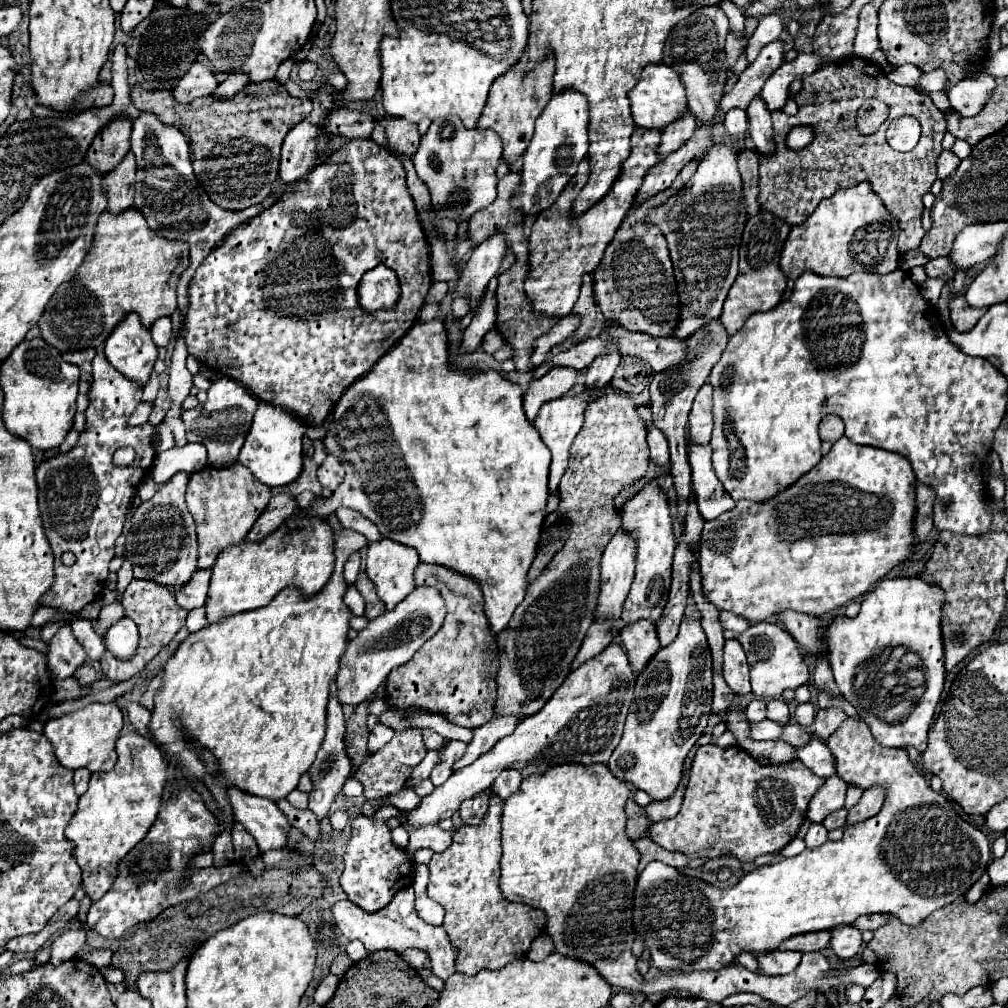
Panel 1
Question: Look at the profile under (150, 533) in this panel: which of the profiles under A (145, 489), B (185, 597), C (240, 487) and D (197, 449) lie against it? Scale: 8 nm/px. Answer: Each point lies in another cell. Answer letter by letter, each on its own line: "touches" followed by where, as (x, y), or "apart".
A: touches (153, 495)
B: touches (186, 582)
C: touches (193, 520)
D: touches (174, 474)

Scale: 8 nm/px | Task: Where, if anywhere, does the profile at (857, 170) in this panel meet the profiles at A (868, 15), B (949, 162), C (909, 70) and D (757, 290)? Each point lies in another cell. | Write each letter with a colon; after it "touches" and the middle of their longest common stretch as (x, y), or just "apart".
A: touches (860, 57)
B: touches (935, 163)
C: touches (897, 83)
D: touches (777, 216)

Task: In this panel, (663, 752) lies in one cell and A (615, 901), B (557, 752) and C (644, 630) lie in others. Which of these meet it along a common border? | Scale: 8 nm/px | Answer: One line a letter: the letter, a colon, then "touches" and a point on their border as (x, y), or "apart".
A: touches (618, 777)
B: touches (625, 720)
C: touches (647, 662)

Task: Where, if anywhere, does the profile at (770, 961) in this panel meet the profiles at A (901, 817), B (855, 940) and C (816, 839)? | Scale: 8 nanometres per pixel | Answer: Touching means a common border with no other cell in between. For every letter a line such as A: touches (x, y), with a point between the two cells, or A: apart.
A: touches (766, 951)
B: apart
C: apart

